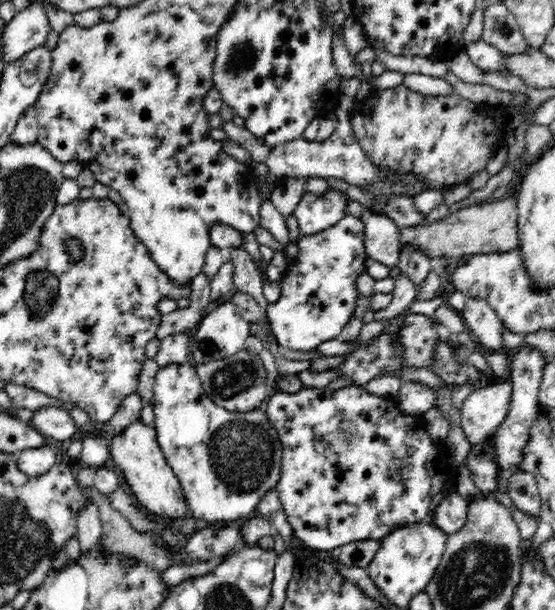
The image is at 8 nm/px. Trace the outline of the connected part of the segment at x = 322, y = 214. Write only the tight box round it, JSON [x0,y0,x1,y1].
[293,184,350,236]

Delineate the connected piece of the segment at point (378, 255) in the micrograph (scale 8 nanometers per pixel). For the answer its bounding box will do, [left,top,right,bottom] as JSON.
[361,214,401,268]

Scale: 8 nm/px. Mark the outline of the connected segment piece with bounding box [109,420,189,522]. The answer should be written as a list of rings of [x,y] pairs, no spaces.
[[[134,420],[126,430],[111,436],[110,465],[118,466],[124,474],[126,483],[136,496],[137,504],[144,512],[161,518],[161,520],[178,521],[188,518],[188,503],[183,495],[182,487],[170,468],[161,448],[159,447],[156,429],[153,425],[144,424],[141,420]]]

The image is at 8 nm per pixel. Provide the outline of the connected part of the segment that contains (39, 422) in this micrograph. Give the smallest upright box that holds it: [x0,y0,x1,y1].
[30,407,78,441]

